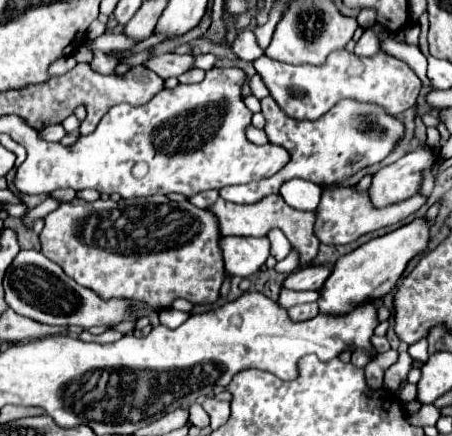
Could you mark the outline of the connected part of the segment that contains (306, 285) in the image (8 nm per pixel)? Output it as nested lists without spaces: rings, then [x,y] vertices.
[[[313,265],[313,267],[297,269],[285,277],[283,287],[293,289],[293,291],[313,291],[313,289],[317,291],[323,287],[329,273],[331,273],[329,265]]]

